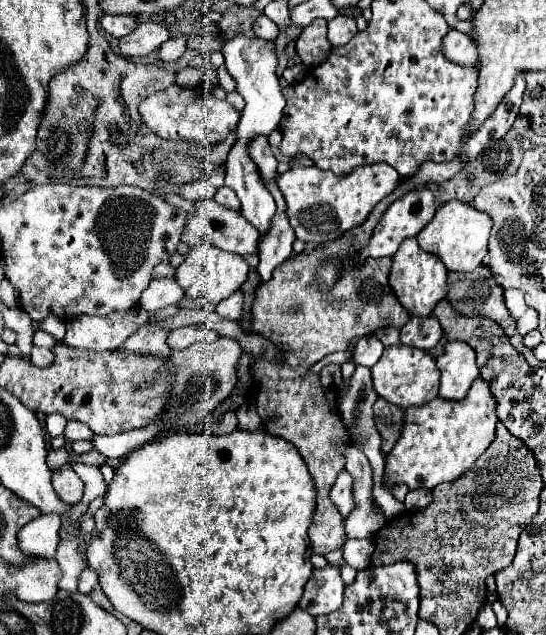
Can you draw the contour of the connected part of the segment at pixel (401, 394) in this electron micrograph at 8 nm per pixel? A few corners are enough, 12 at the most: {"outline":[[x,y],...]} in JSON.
{"outline":[[384,349],[372,367],[380,397],[406,409],[438,395],[430,353]]}

